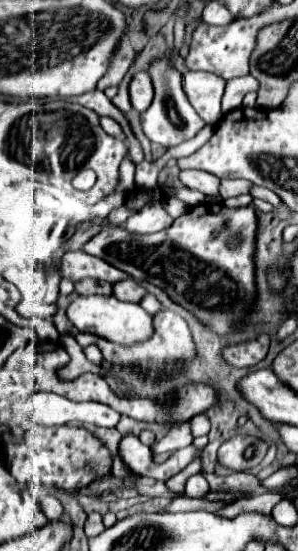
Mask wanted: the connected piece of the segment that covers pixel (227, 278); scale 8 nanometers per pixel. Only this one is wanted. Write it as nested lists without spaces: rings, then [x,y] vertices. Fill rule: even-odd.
[[[203,203],[193,207],[187,215],[179,217],[169,229],[151,235],[133,235],[123,227],[105,227],[91,241],[83,245],[83,251],[105,259],[113,267],[129,273],[135,281],[149,281],[161,287],[177,305],[193,313],[211,333],[225,337],[239,333],[245,327],[245,319],[251,315],[257,301],[255,281],[255,241],[259,231],[259,217],[253,205],[229,209],[221,203]],[[239,231],[243,235],[243,247],[229,249],[225,245],[227,235]],[[129,243],[163,249],[127,249]]]

